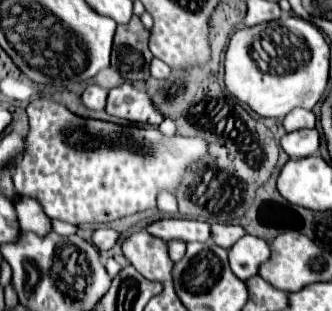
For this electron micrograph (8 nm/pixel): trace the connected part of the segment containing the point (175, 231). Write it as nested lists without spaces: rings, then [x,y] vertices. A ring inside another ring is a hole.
[[[158,219],[146,227],[146,231],[162,241],[168,239],[184,239],[190,241],[208,241],[210,225],[204,221],[188,221],[188,219]]]

